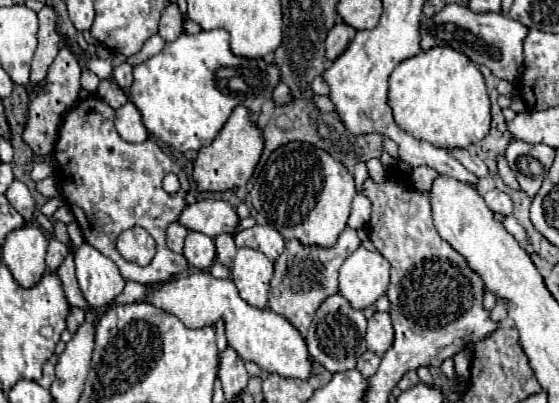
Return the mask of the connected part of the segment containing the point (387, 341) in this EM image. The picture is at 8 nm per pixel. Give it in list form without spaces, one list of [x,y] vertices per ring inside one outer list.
[[[377,311],[369,319],[365,341],[367,341],[367,349],[377,353],[377,355],[383,355],[391,347],[391,343],[393,343],[393,325],[391,325],[389,313],[379,313]]]

